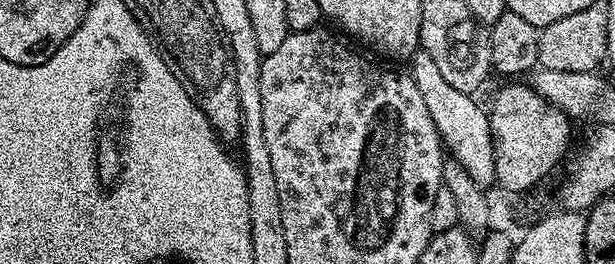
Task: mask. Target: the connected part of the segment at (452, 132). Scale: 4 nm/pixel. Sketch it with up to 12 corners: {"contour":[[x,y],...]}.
{"contour":[[421,49],[411,80],[450,158],[495,183],[491,121]]}

